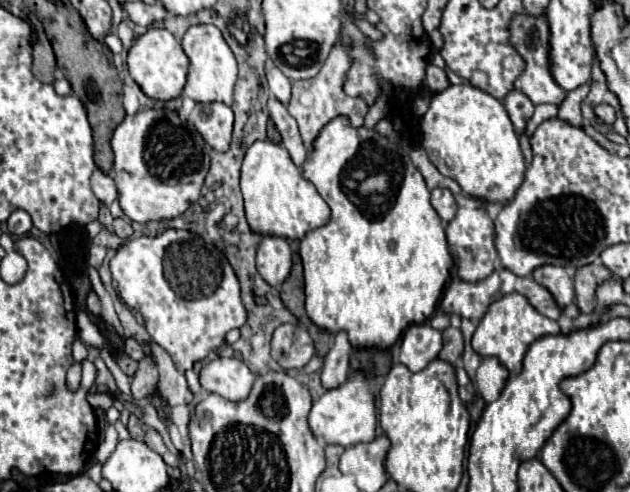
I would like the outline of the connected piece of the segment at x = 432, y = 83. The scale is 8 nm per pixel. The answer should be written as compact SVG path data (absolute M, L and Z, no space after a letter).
M430 63L427 66L427 70L430 67L430 73L426 73L425 86L431 92L443 91L446 87L450 86L451 83L445 73L445 71L434 64Z

